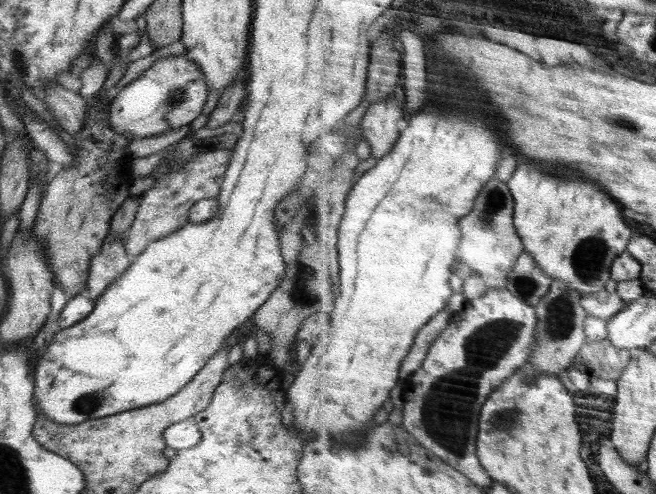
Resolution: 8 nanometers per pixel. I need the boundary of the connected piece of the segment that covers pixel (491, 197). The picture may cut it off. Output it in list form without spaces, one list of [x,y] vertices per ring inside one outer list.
[[[494,178],[480,192],[472,212],[460,220],[463,240],[458,250],[459,260],[482,276],[488,290],[507,288],[514,267],[526,251],[523,237],[519,235],[519,229],[516,228],[515,206],[515,195],[511,185]]]

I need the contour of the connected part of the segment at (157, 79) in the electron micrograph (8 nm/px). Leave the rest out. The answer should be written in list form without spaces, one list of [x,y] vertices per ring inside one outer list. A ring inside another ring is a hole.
[[[183,56],[162,57],[153,63],[150,68],[140,73],[138,79],[120,89],[108,108],[109,124],[116,132],[127,132],[134,138],[142,139],[158,136],[166,131],[180,128],[180,126],[192,125],[194,120],[201,115],[208,94],[209,90],[203,72],[195,62]]]

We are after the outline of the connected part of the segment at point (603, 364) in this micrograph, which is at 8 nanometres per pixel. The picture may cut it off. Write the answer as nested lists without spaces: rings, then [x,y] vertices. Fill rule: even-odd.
[[[610,339],[588,342],[573,364],[591,378],[618,381],[632,363],[634,351],[618,348]]]

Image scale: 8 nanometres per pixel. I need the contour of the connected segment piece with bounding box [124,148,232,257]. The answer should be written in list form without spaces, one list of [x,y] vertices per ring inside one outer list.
[[[208,148],[201,150],[192,159],[187,160],[181,170],[169,172],[163,178],[156,180],[153,187],[141,195],[136,217],[124,238],[126,252],[137,257],[141,252],[144,252],[146,245],[151,240],[168,236],[188,223],[189,210],[198,200],[216,199],[230,156],[232,156],[231,149]]]

